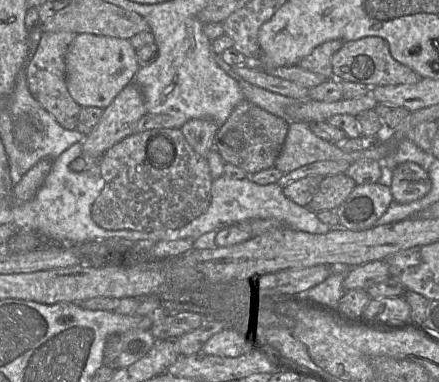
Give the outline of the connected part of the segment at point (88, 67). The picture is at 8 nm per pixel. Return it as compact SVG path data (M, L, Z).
M78 34L65 55L66 86L74 101L83 107L107 108L116 95L134 79L139 65L136 50L128 39Z

